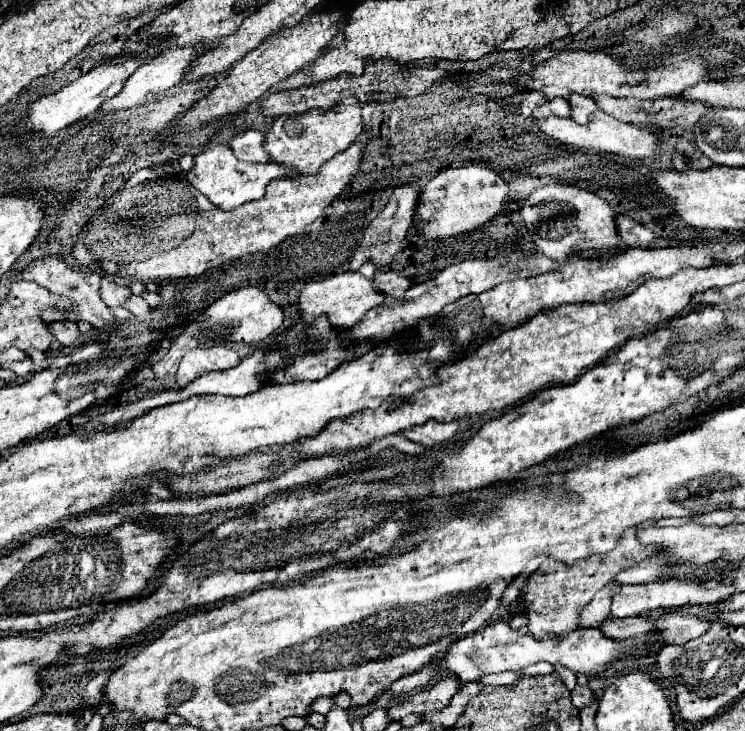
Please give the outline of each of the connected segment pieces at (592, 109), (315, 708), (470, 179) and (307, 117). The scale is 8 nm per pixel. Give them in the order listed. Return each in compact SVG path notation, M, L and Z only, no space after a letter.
M573 94L569 98L569 104L571 104L571 118L579 124L587 124L589 118L595 116L595 112L599 110L597 102L593 98L587 98L587 96L579 96L579 94Z
M341 692L338 696L332 698L317 698L317 702L311 702L311 710L309 710L309 712L321 712L321 714L327 714L327 712L329 712L331 706L333 705L334 701L337 704L337 706L348 709L351 707L351 705L341 705L341 699L343 700L344 697L345 696L343 696L343 692Z
M463 166L463 168L449 168L433 176L427 186L421 188L421 202L417 204L417 218L427 220L429 224L423 226L425 238L443 238L473 230L471 226L491 222L509 200L509 180L485 166Z
M343 98L331 110L309 110L305 114L279 116L273 128L265 136L265 150L271 162L285 164L299 174L317 174L319 168L331 160L335 154L347 150L353 142L359 140L363 132L361 120L361 104L355 98Z

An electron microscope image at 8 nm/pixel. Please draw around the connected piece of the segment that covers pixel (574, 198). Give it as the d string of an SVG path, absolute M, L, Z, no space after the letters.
M569 184L543 186L539 188L539 192L533 192L523 202L521 214L537 248L555 262L565 262L569 254L577 250L607 252L621 242L613 208L603 198L595 196L593 192L581 190L577 186Z

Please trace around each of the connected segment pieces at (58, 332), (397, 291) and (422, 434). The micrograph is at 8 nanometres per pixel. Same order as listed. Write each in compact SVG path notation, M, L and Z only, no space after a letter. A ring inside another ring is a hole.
M65 320L65 322L53 322L49 326L49 330L57 338L57 342L61 342L63 346L73 346L77 342L77 338L81 336L77 324L69 322L69 320Z
M381 272L377 274L377 278L373 278L373 282L379 286L379 290L387 296L402 298L406 291L415 283L413 280L406 278L397 272Z
M429 420L423 426L413 426L411 430L405 430L405 436L411 436L415 442L421 442L425 446L435 446L447 438L451 438L457 432L459 424L457 422L437 422L437 420ZM411 432L411 434L407 434Z

